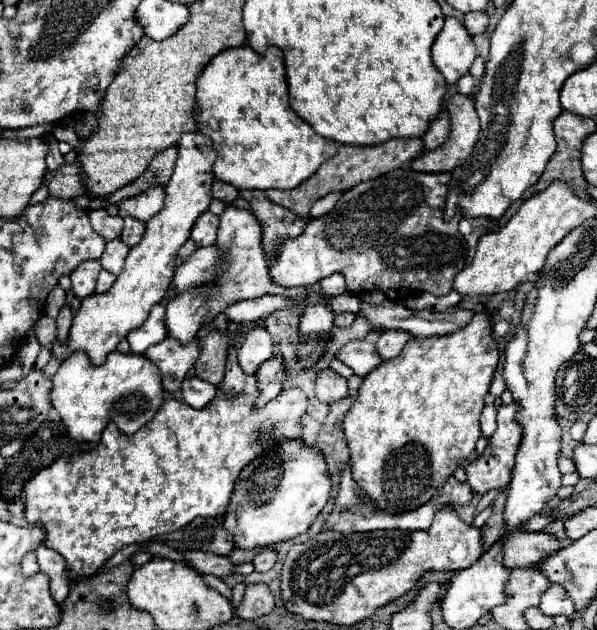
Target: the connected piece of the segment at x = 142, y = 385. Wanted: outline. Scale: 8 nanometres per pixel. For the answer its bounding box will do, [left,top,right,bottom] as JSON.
[51,352,163,442]

